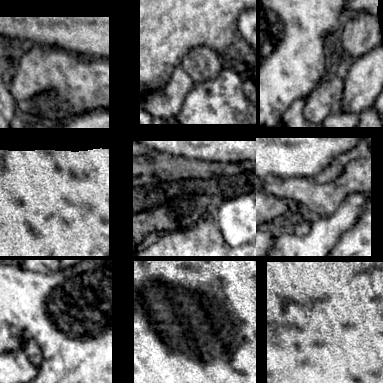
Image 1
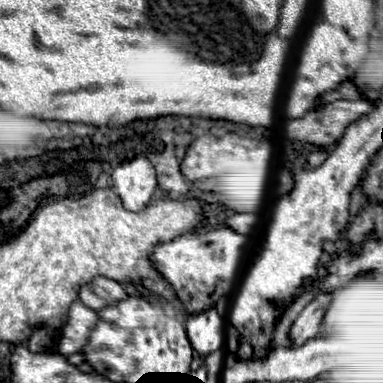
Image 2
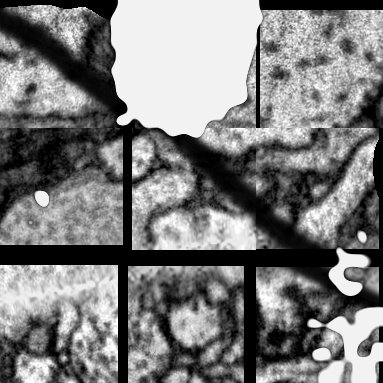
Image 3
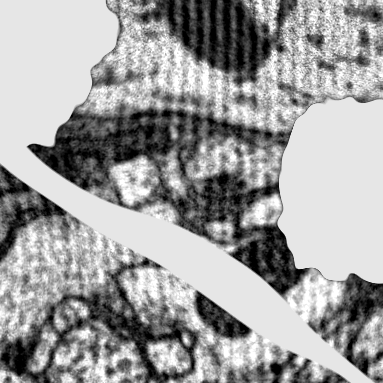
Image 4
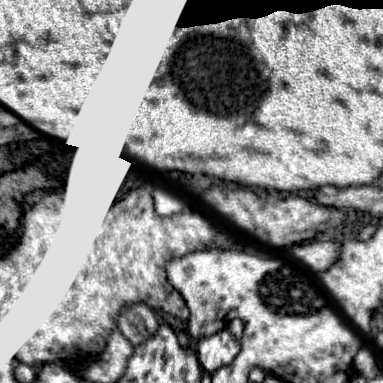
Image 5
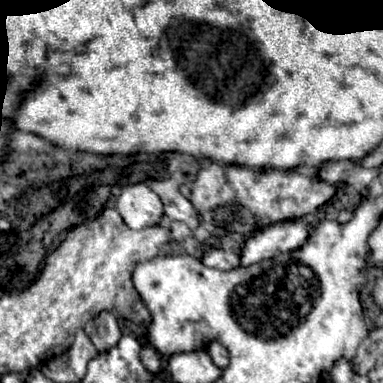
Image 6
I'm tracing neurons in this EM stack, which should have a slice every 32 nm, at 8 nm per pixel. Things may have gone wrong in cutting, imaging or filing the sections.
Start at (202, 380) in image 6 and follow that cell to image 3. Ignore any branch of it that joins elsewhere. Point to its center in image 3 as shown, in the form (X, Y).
(194, 324)

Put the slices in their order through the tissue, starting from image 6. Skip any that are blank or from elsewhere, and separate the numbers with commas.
6, 1, 5, 4, 2, 3

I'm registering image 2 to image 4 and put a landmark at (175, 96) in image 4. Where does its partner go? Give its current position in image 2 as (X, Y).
(168, 101)

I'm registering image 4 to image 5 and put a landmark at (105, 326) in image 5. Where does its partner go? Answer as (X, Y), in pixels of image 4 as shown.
(41, 319)

